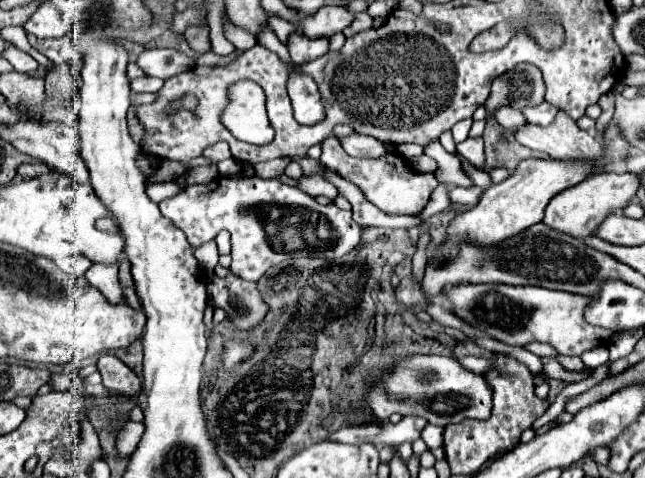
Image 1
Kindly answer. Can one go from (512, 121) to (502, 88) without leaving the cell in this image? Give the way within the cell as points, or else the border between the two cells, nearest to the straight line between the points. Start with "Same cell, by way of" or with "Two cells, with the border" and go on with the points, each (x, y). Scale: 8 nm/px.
Two cells, with the border (493, 117), (496, 111), (503, 106), (519, 106), (519, 108), (522, 110)

